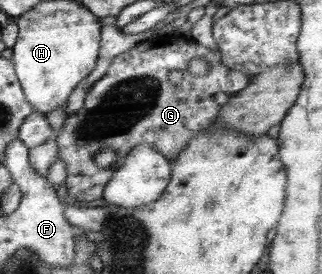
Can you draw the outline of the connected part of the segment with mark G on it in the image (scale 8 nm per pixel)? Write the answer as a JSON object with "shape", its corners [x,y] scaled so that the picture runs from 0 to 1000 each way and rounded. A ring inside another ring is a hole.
{"shape":[[[466,139],[373,193],[339,237],[329,270],[270,336],[258,394],[208,427],[189,478],[171,496],[171,522],[183,536],[183,580],[202,588],[202,617],[208,617],[208,646],[199,668],[211,708],[248,737],[289,734],[320,715],[329,672],[354,635],[354,609],[307,620],[289,591],[289,573],[295,573],[301,551],[332,544],[332,536],[351,536],[363,551],[363,599],[357,606],[376,606],[407,562],[413,540],[438,533],[438,526],[463,526],[481,555],[494,555],[531,588],[550,580],[562,547],[575,544],[575,533],[618,482],[655,464],[668,427],[680,420],[686,391],[665,369],[665,347],[680,336],[705,347],[742,339],[742,332],[755,332],[761,318],[773,314],[780,296],[776,274],[699,245],[686,230],[683,190],[655,190],[637,168],[615,157],[587,157],[575,142],[543,142],[543,150],[481,142],[475,150]],[[602,208],[627,208],[627,215],[646,223],[652,248],[634,277],[578,266],[584,230]],[[537,252],[571,266],[562,307],[534,307],[525,296],[519,270]]]}

